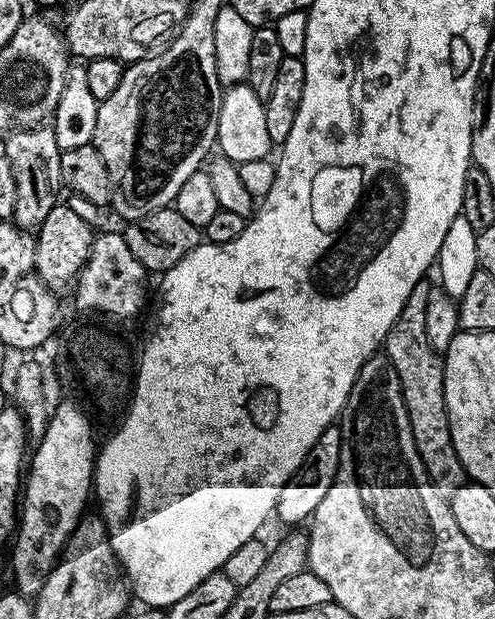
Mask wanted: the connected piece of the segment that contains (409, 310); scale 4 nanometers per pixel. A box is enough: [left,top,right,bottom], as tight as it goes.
[383,280,466,492]

